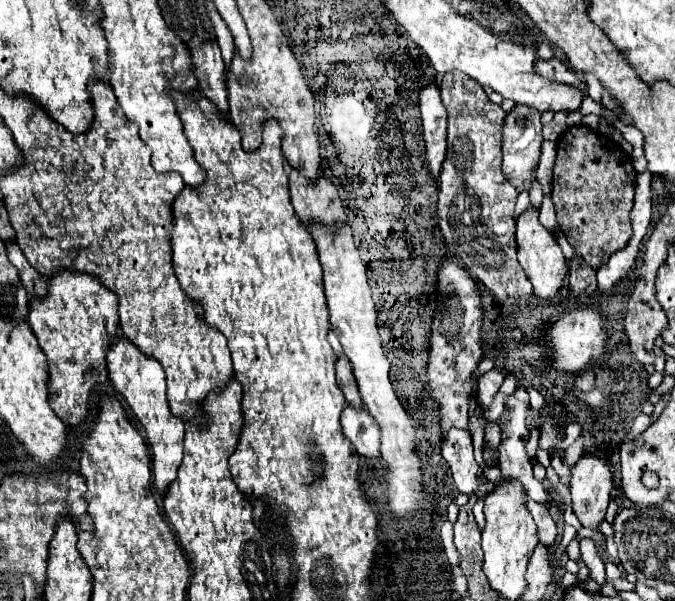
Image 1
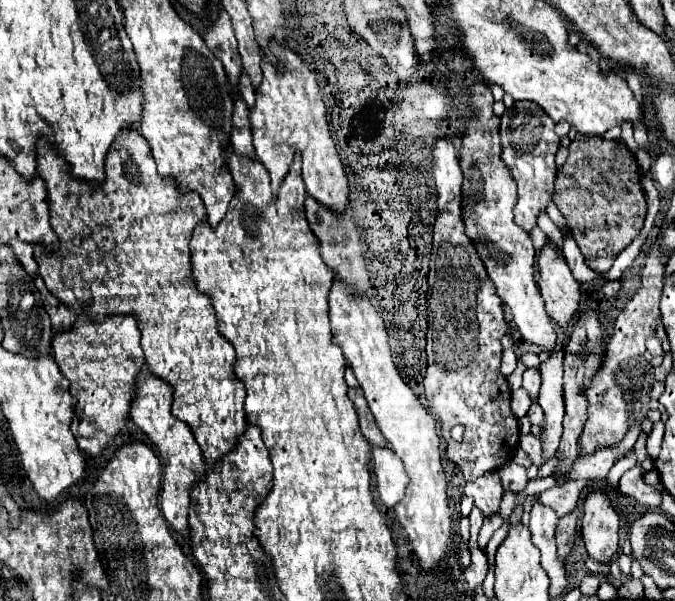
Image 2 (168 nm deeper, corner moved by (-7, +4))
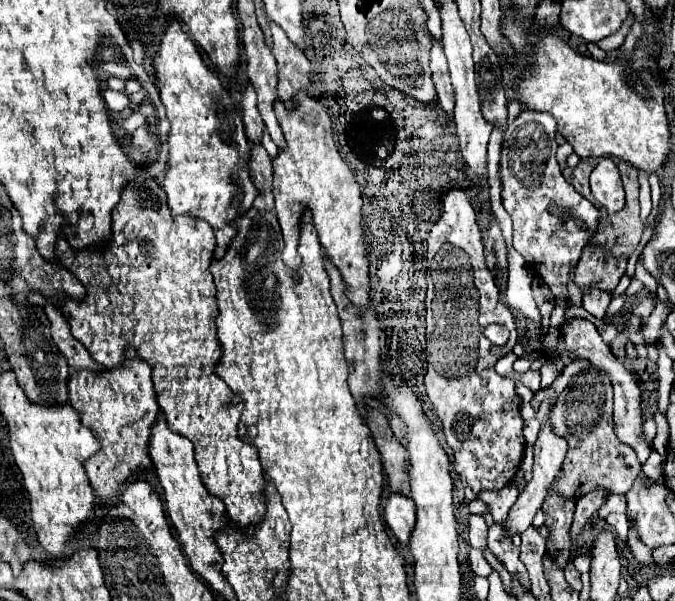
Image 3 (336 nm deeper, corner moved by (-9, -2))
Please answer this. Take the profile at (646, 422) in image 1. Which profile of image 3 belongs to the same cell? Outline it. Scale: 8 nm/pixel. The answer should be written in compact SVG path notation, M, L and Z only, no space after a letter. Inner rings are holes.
M612 512L612 514L608 514L606 522L610 524L610 528L612 528L614 534L618 536L618 540L626 542L626 534L628 534L628 520L626 520L626 514L616 514L616 512Z

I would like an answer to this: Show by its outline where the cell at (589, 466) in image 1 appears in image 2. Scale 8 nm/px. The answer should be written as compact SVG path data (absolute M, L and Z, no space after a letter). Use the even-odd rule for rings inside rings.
M594 490L586 496L582 516L582 538L592 560L610 564L618 550L620 518L610 506L610 496Z

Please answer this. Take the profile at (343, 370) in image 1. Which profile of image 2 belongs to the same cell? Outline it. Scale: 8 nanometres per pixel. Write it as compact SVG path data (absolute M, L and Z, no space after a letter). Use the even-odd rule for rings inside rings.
M350 388L348 396L354 400L354 406L358 410L358 416L360 416L360 430L364 434L364 438L372 444L372 446L384 446L386 440L382 438L382 434L378 432L376 424L374 424L374 418L370 414L370 408L368 408L368 402L364 400L364 394L360 388Z

